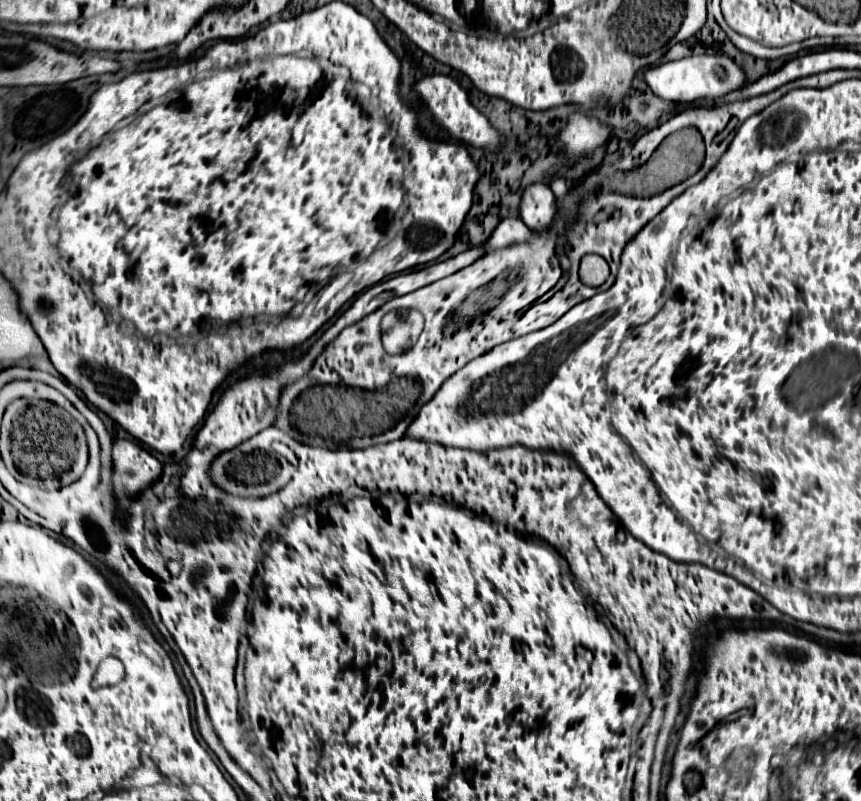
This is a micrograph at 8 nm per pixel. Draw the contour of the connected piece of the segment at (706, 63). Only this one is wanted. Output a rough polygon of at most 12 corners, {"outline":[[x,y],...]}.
{"outline":[[689,55],[645,69],[673,103],[717,99],[747,85],[725,55]]}

